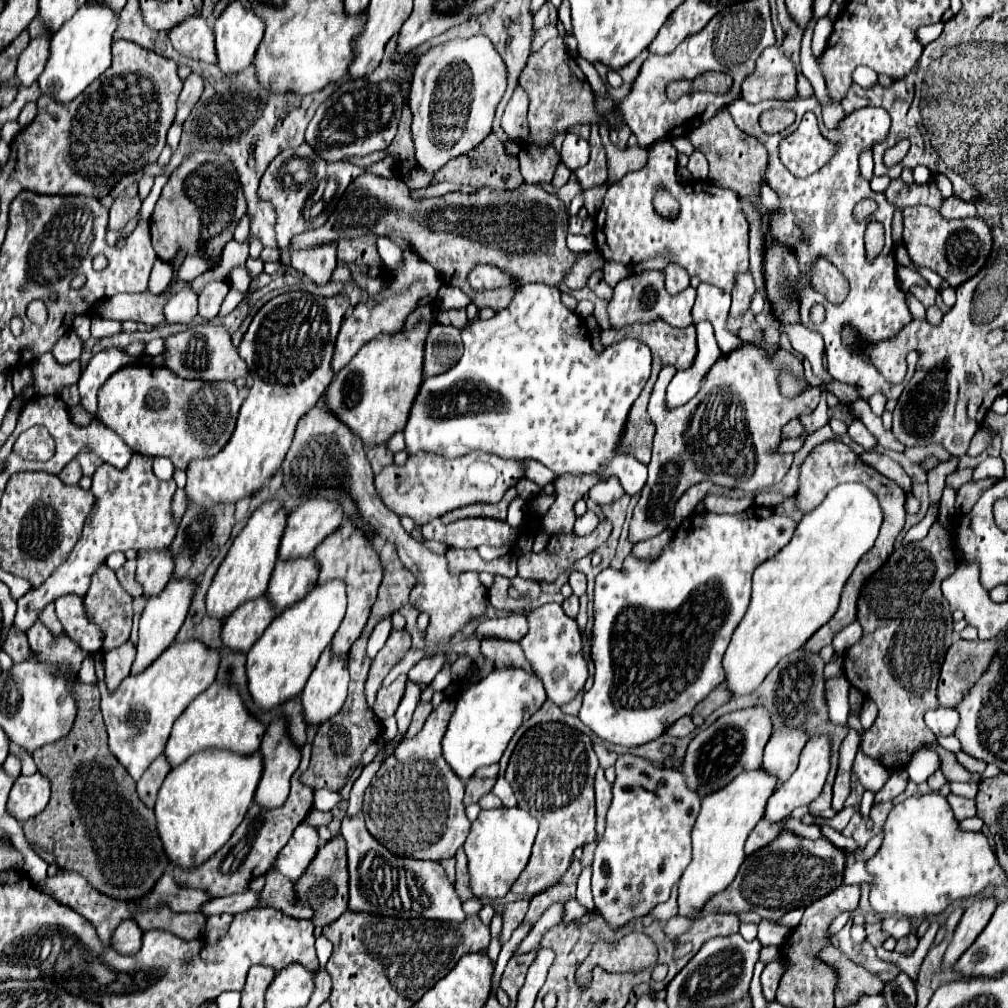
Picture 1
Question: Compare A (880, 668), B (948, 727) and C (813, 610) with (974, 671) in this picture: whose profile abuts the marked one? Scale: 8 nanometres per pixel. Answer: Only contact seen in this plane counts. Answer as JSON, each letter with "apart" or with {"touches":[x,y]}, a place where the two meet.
{"A":{"touches":[943,660]},"B":{"touches":[946,707]},"C":"apart"}

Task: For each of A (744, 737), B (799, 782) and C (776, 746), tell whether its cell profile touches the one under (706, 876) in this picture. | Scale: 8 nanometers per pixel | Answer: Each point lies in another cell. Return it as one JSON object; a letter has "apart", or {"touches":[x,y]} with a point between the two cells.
{"A":{"touches":[730,782]},"B":{"touches":[767,801]},"C":{"touches":[770,774]}}

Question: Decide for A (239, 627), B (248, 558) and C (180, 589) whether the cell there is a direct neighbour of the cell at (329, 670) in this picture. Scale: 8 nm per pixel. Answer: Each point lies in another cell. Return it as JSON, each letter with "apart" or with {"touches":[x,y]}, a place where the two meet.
{"A":"apart","B":"apart","C":"apart"}

